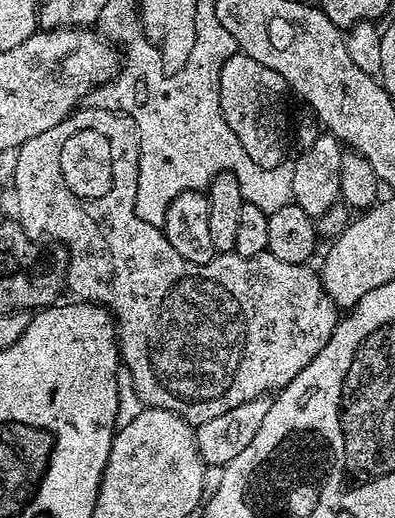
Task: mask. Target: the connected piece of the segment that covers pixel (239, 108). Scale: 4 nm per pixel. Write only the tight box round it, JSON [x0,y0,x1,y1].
[220,52,288,168]

